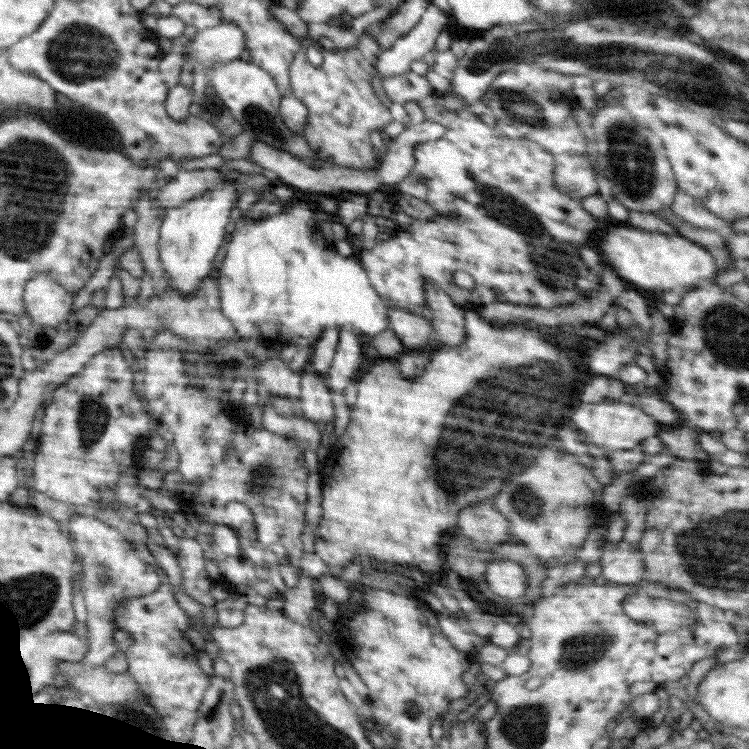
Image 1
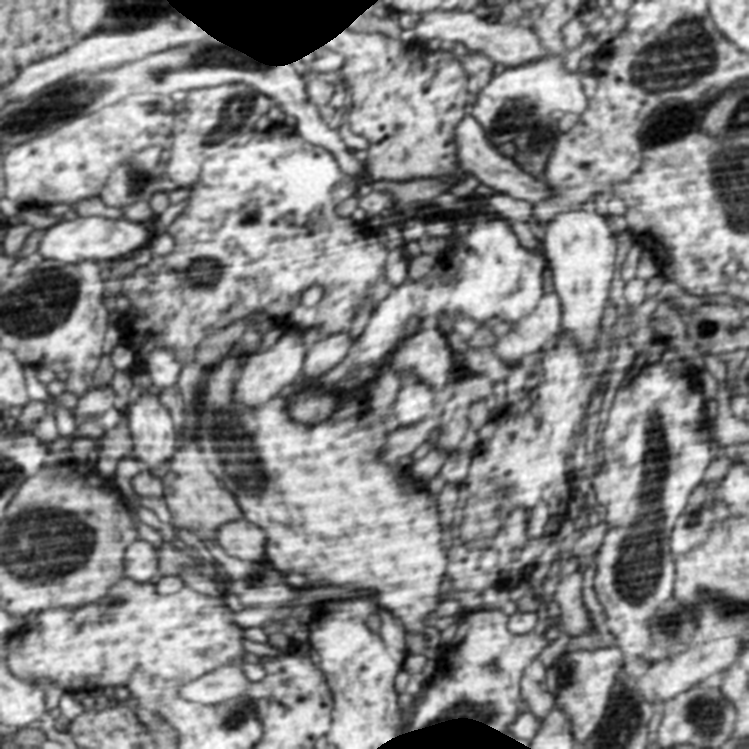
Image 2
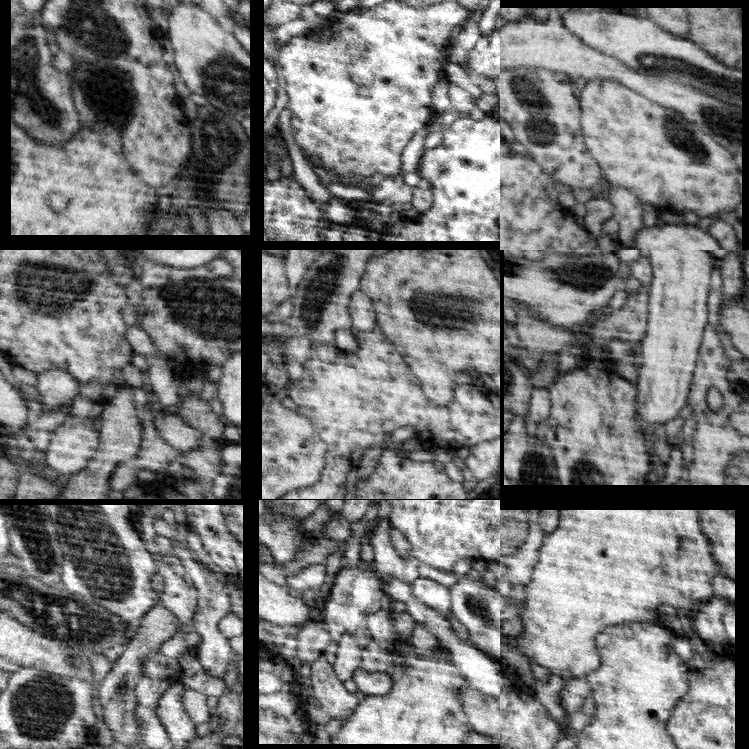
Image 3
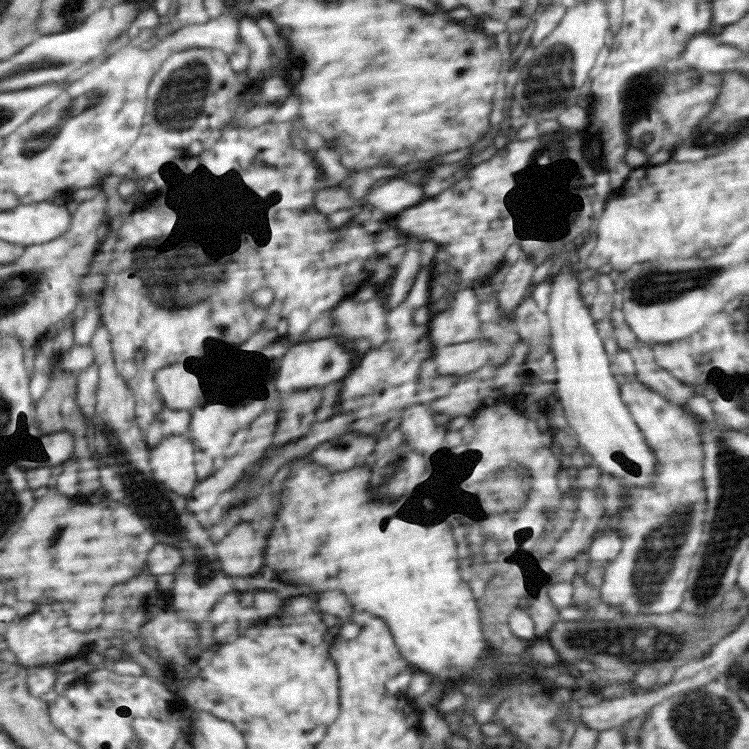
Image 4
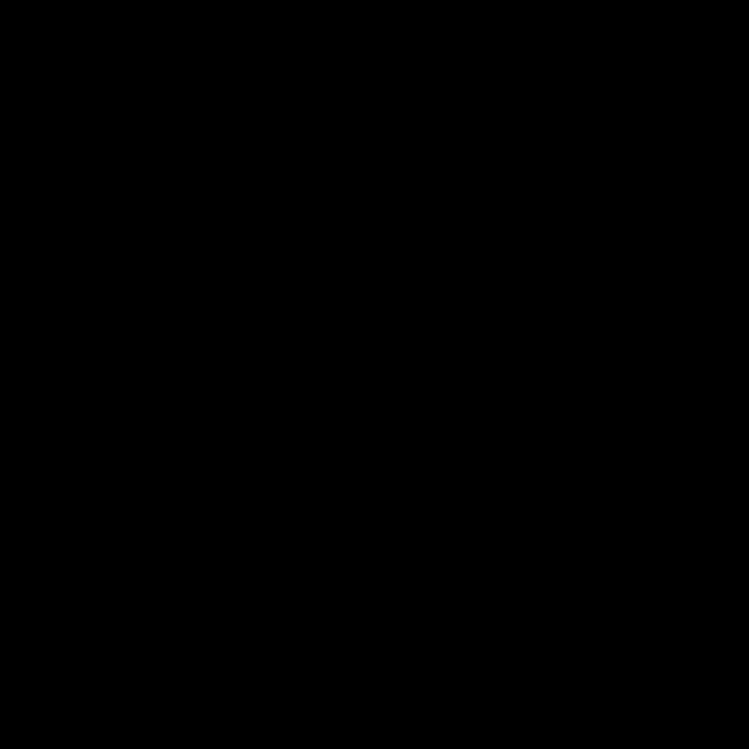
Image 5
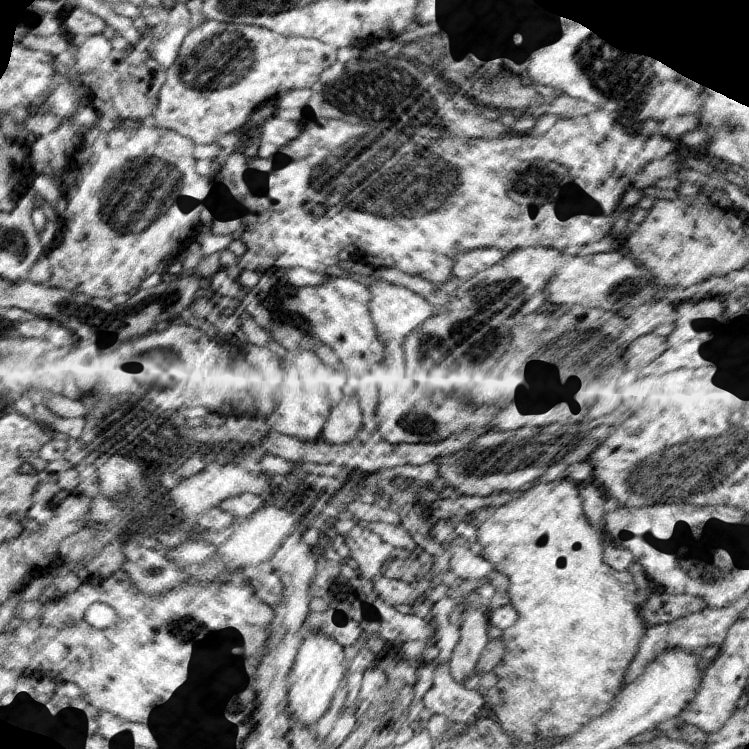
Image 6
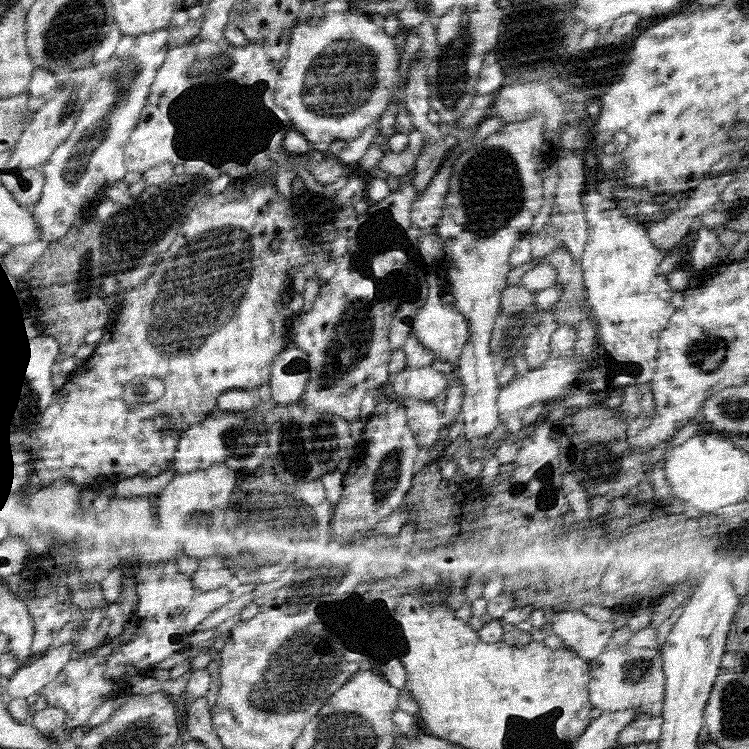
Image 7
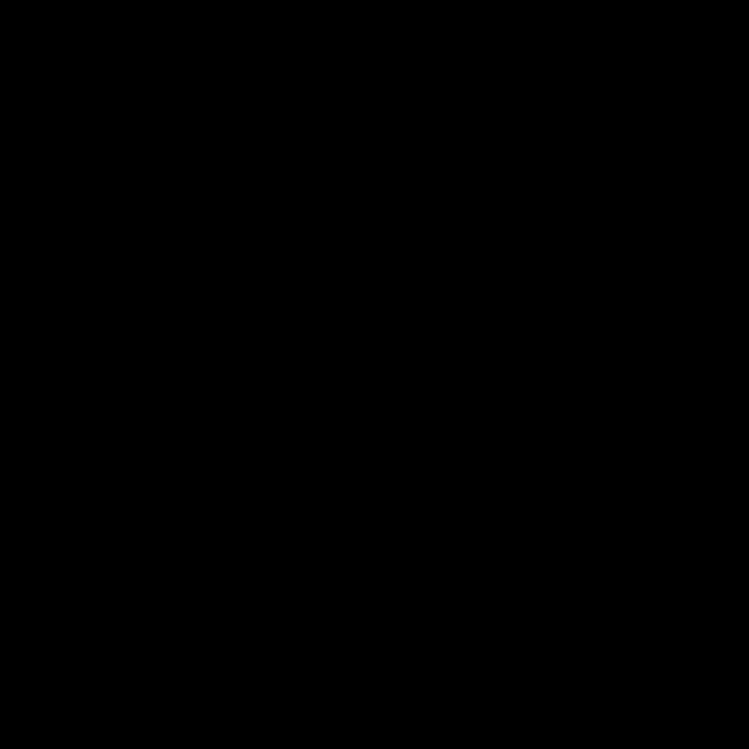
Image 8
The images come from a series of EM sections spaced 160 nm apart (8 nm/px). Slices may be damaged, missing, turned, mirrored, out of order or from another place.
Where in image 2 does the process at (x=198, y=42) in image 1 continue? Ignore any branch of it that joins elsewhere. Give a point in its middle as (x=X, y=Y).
(x=509, y=45)

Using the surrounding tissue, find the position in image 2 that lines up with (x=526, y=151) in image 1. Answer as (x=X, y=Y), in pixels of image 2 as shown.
(x=232, y=156)

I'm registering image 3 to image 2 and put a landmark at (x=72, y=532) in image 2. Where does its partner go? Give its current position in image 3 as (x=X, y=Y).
(x=435, y=294)

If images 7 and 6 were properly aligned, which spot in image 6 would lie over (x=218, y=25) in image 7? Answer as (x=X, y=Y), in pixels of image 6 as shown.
(x=172, y=44)

